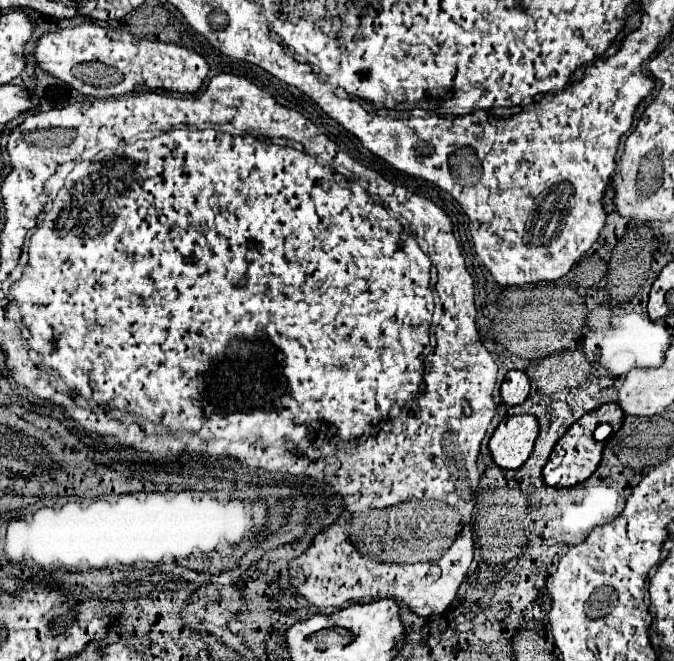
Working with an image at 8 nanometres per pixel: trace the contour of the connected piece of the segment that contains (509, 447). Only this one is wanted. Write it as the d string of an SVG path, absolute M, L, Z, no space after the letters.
M533 415L505 417L495 429L489 449L501 469L519 469L533 453L533 443L539 435L539 423Z

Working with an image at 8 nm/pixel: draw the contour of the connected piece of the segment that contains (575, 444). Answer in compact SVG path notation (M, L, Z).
M617 403L601 405L601 407L597 407L597 409L589 411L589 413L585 413L575 425L569 427L569 431L557 441L557 447L553 449L549 461L547 461L547 465L545 465L545 469L543 469L543 479L545 479L547 485L551 485L551 487L571 487L571 485L577 485L577 483L585 481L585 479L597 469L597 465L599 465L599 461L601 461L601 455L603 455L603 449L605 449L605 443L597 443L597 441L593 439L593 431L595 431L595 427L597 427L599 423L603 423L603 421L611 423L611 419L607 419L607 417L615 415L615 413L613 413L615 407L617 407Z

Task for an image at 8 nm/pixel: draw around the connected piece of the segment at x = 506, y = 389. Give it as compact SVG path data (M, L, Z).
M509 371L501 385L501 397L507 405L521 405L529 395L531 383L523 371Z

